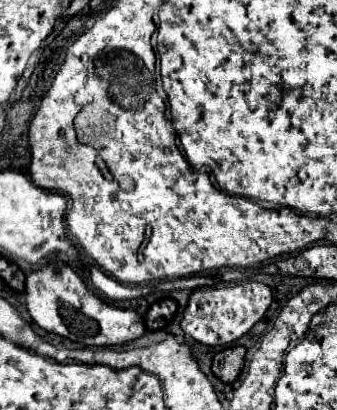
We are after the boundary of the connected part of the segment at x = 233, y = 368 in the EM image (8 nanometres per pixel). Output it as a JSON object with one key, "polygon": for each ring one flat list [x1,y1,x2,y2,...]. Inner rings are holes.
{"polygon":[[227,347,213,357,213,375,223,383,233,383,243,367,245,347]]}

